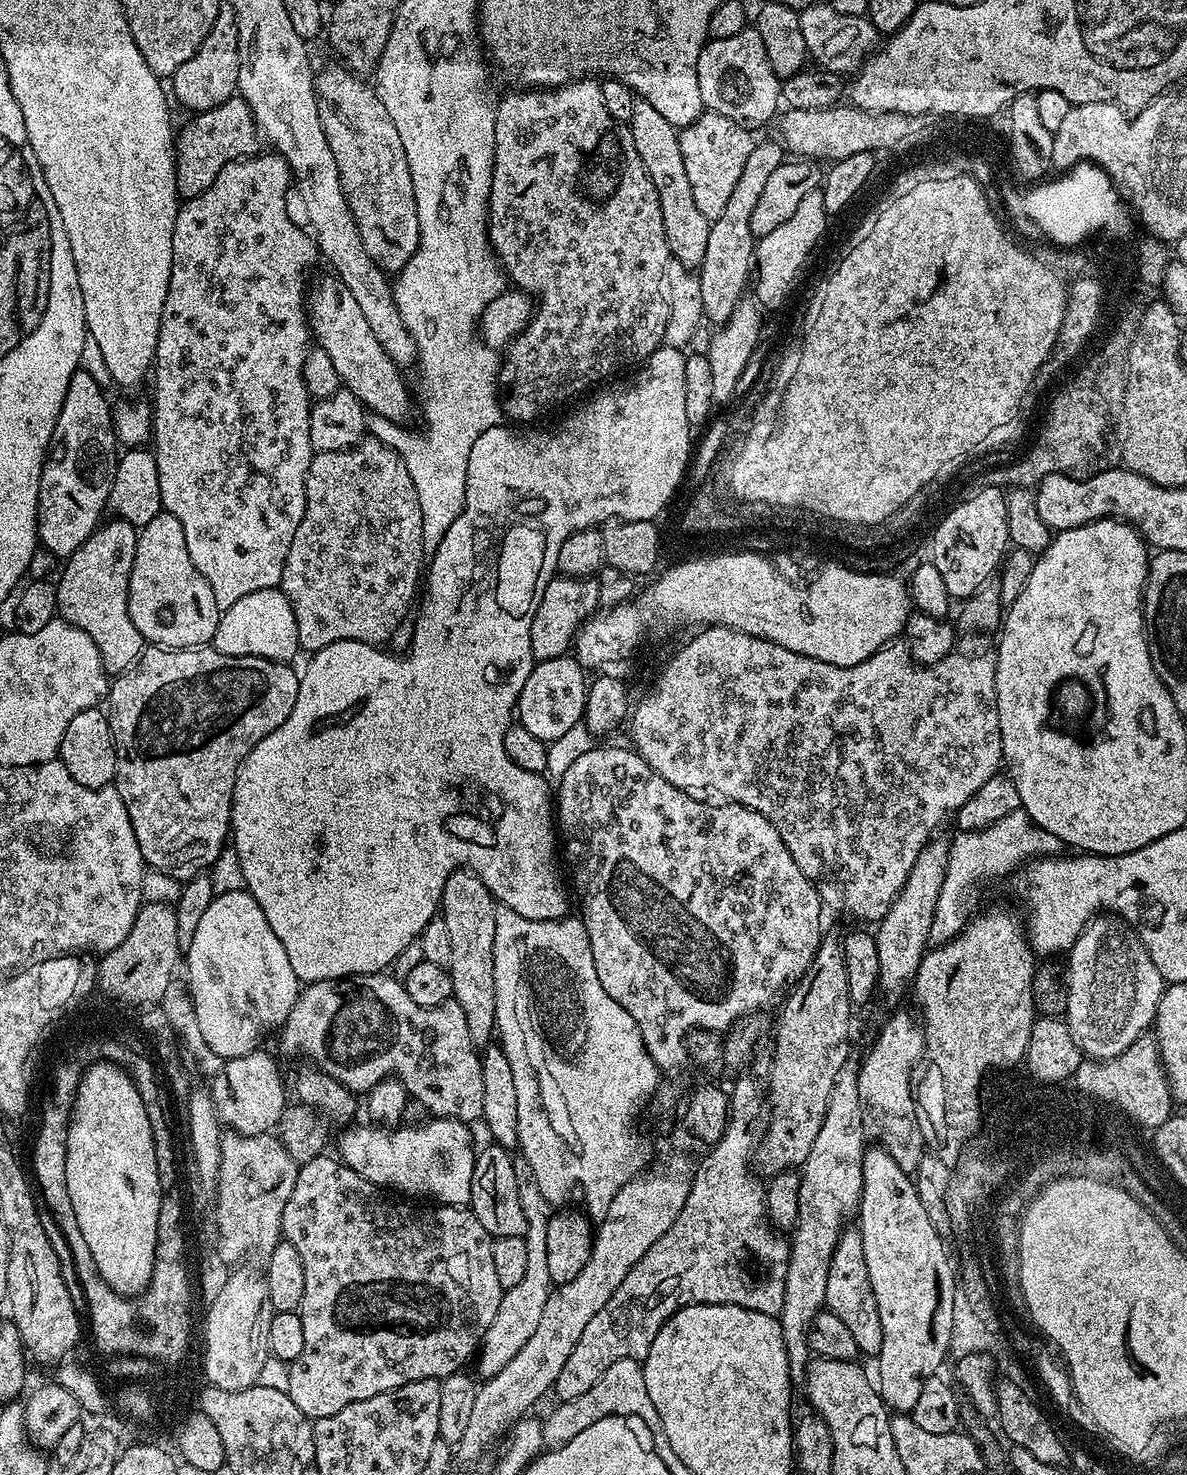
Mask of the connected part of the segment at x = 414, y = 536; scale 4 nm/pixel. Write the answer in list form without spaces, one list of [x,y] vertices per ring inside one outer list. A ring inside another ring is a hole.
[[[365,438],[359,444],[337,452],[318,452],[313,455],[310,470],[306,474],[306,510],[302,514],[302,522],[294,534],[294,542],[290,542],[290,554],[286,554],[286,566],[282,566],[282,578],[278,585],[286,598],[291,602],[294,620],[297,623],[298,642],[305,653],[311,654],[343,640],[357,640],[363,644],[372,644],[372,566],[382,566],[382,576],[388,572],[396,572],[398,582],[410,582],[410,592],[418,592],[422,580],[422,567],[426,562],[426,545],[424,542],[424,519],[418,506],[418,494],[414,490],[414,482],[410,482],[410,470],[406,470],[406,462],[395,448],[375,438]]]

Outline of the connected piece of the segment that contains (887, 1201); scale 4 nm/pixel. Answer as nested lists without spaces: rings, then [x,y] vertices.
[[[879,1146],[869,1147],[865,1151],[862,1174],[864,1189],[860,1199],[858,1227],[862,1238],[862,1250],[866,1253],[866,1270],[870,1270],[874,1302],[878,1302],[878,1318],[882,1318],[878,1391],[893,1413],[908,1414],[911,1413],[914,1402],[918,1402],[918,1394],[926,1378],[937,1375],[941,1371],[940,1363],[949,1355],[958,1276],[954,1271],[953,1261],[952,1264],[948,1261],[945,1237],[930,1220],[926,1207],[919,1198],[913,1177],[903,1172],[898,1162],[894,1162],[894,1158],[890,1158],[890,1154]]]

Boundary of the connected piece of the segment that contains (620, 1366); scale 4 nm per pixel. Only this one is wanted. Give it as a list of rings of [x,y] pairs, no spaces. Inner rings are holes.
[[[622,1358],[618,1362],[614,1362],[614,1366],[607,1368],[602,1374],[602,1378],[598,1378],[598,1382],[594,1382],[594,1386],[590,1386],[590,1390],[586,1390],[584,1394],[573,1400],[565,1400],[555,1406],[557,1408],[549,1414],[548,1420],[543,1421],[544,1442],[548,1446],[564,1444],[582,1430],[586,1430],[588,1424],[598,1422],[607,1416],[621,1418],[637,1416],[644,1423],[644,1428],[650,1435],[660,1438],[664,1434],[662,1422],[658,1418],[658,1410],[654,1410],[654,1402],[650,1402],[650,1394],[646,1394],[646,1378],[639,1360]]]

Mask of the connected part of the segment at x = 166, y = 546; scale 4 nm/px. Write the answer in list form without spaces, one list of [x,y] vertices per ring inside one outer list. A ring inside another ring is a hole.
[[[162,510],[139,529],[134,562],[128,575],[128,609],[130,622],[134,622],[138,634],[149,645],[173,650],[199,648],[214,638],[222,609],[218,602],[214,602],[214,590],[210,590],[210,582],[198,574],[198,566],[194,566],[194,558],[190,558],[190,550],[186,550],[186,534],[182,534],[182,522],[178,522],[174,514]]]

